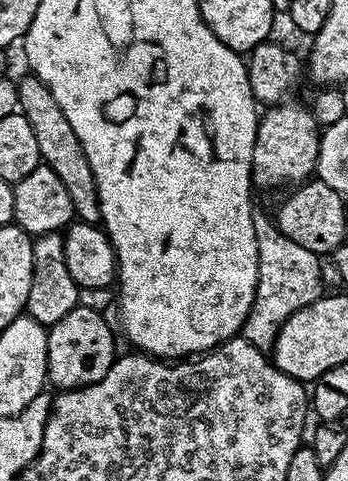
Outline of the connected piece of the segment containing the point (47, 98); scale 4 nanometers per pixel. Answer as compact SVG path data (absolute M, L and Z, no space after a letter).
M27 76L17 79L18 110L32 124L32 132L36 132L36 144L40 147L41 165L52 168L56 176L60 176L68 196L72 196L74 216L80 222L101 223L100 196L96 188L96 176L92 176L92 164L88 164L88 156L84 156L84 144L80 144L80 136L72 132L72 124L68 124L68 116L56 104L56 96L48 88L48 84L39 78Z

